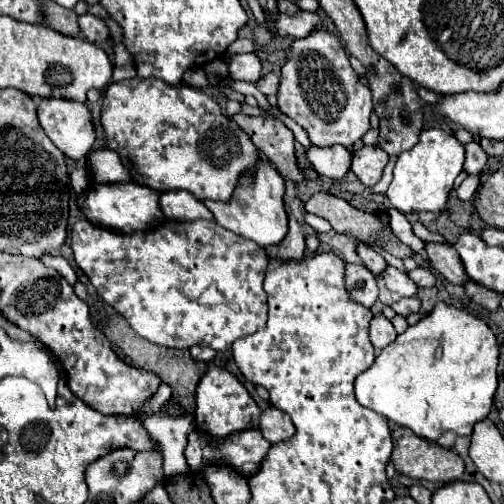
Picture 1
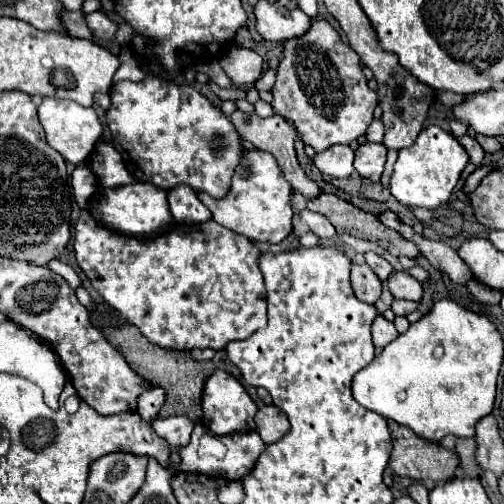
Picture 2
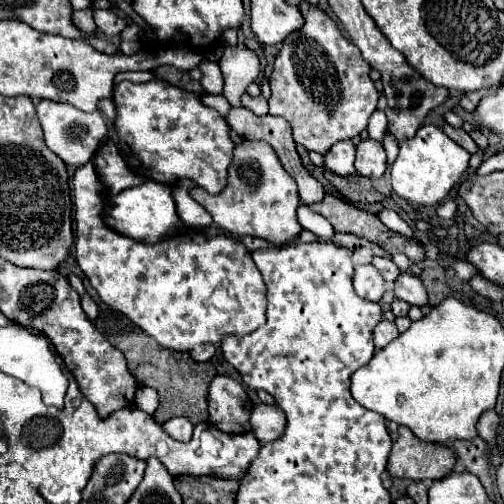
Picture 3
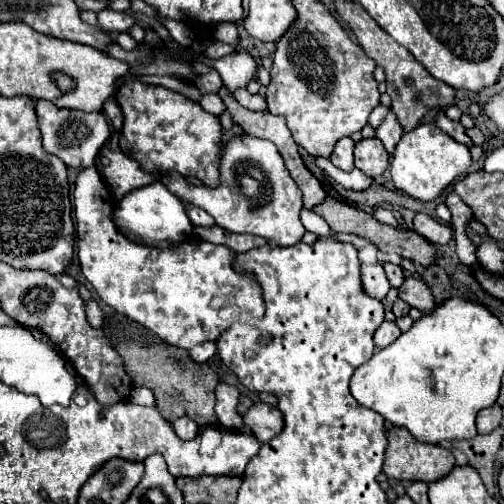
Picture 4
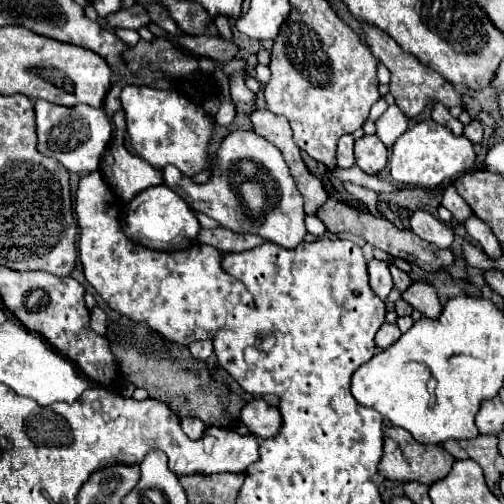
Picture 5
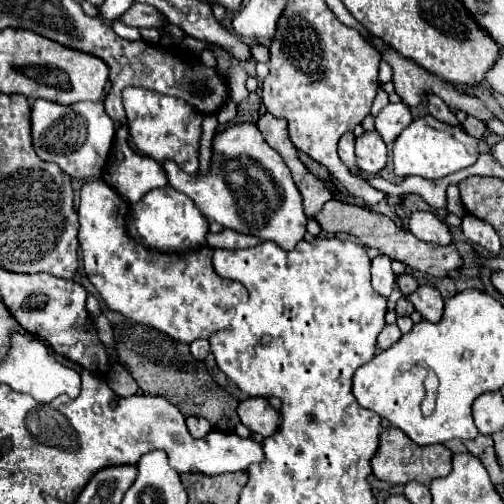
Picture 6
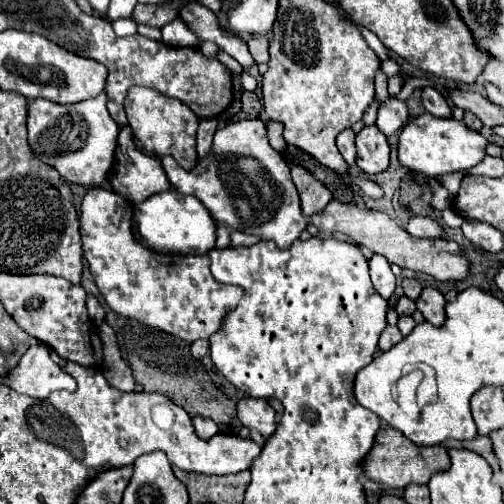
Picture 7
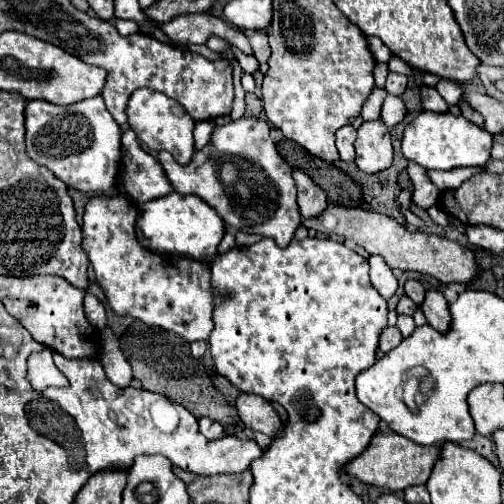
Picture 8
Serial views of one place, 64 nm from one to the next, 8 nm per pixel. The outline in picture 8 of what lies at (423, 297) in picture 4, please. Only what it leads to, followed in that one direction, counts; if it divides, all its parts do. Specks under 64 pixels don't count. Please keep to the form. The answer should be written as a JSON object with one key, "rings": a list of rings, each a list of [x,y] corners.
{"rings":[[[428,290],[426,298],[420,306],[420,310],[424,312],[428,324],[440,332],[446,332],[450,326],[450,314],[448,314],[448,302],[442,296],[442,292],[438,290]]]}

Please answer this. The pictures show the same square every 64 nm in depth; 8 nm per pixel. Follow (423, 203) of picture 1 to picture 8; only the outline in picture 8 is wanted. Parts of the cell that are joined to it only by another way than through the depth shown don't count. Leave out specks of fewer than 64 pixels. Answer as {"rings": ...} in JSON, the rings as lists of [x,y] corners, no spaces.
{"rings":[[[420,112],[406,128],[402,138],[402,154],[408,162],[416,162],[424,170],[452,170],[466,166],[482,166],[490,158],[492,134],[464,120],[464,116]]]}

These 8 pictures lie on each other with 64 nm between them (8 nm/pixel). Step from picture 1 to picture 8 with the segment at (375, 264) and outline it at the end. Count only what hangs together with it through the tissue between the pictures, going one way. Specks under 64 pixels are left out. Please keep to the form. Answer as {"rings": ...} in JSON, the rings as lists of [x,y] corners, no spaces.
{"rings":[[[406,280],[404,288],[406,288],[406,296],[410,296],[416,304],[422,304],[422,300],[424,300],[424,286],[418,280]]]}

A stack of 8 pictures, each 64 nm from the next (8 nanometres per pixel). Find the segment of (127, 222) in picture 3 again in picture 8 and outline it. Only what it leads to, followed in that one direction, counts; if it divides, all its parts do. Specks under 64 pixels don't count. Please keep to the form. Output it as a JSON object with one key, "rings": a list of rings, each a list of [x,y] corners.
{"rings":[[[170,192],[168,196],[150,200],[142,206],[138,216],[138,240],[142,246],[156,254],[182,254],[194,260],[212,260],[216,254],[216,246],[224,234],[222,218],[198,196],[182,196],[178,192]]]}

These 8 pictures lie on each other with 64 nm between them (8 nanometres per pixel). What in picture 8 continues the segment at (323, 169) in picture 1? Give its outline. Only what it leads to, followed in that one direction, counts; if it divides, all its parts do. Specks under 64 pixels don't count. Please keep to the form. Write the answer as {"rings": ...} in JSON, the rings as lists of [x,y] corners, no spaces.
{"rings":[[[344,126],[336,132],[336,148],[344,162],[354,162],[354,140],[356,130],[352,126]]]}

